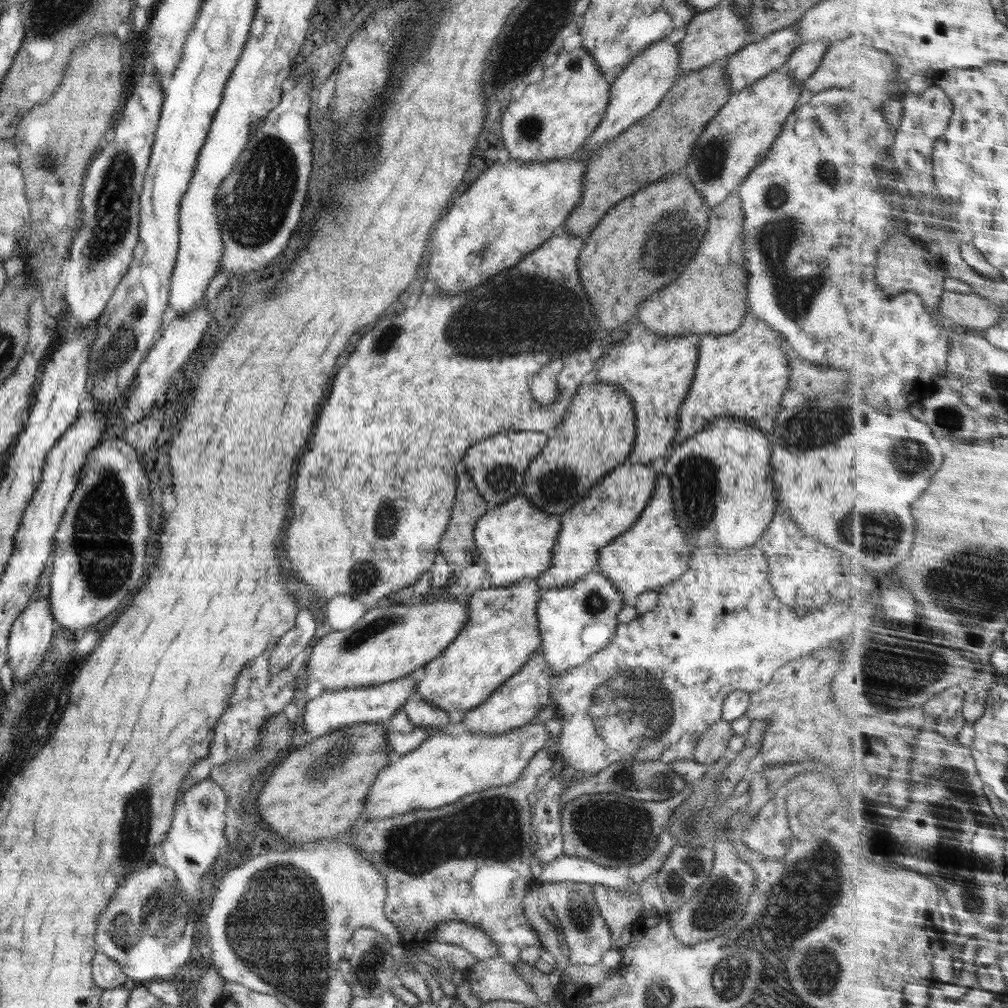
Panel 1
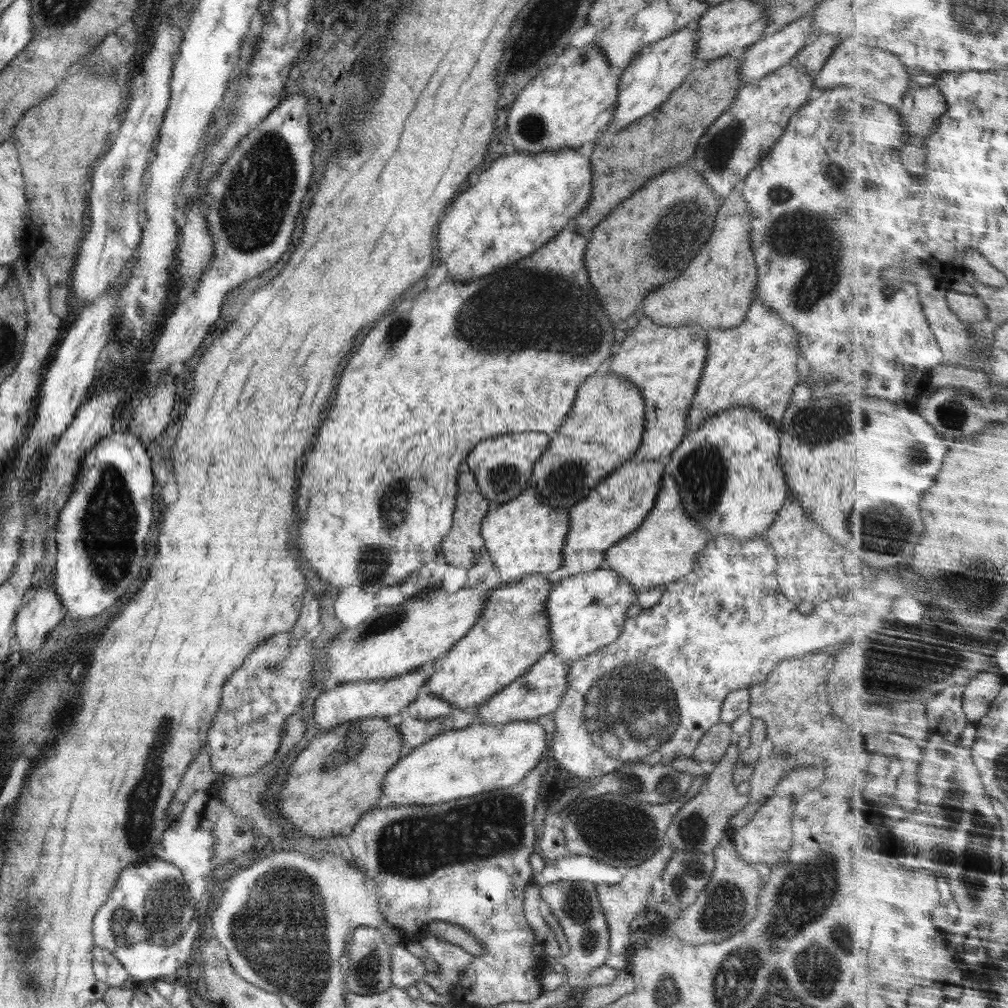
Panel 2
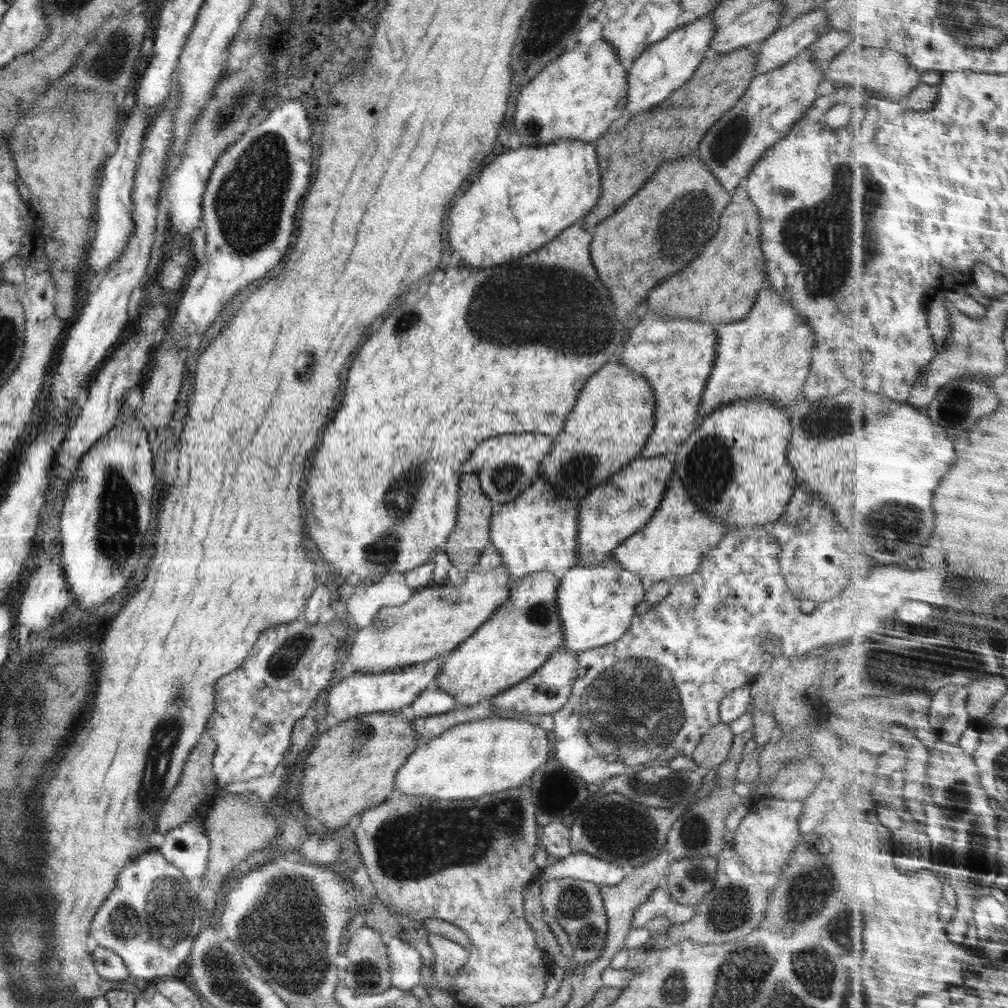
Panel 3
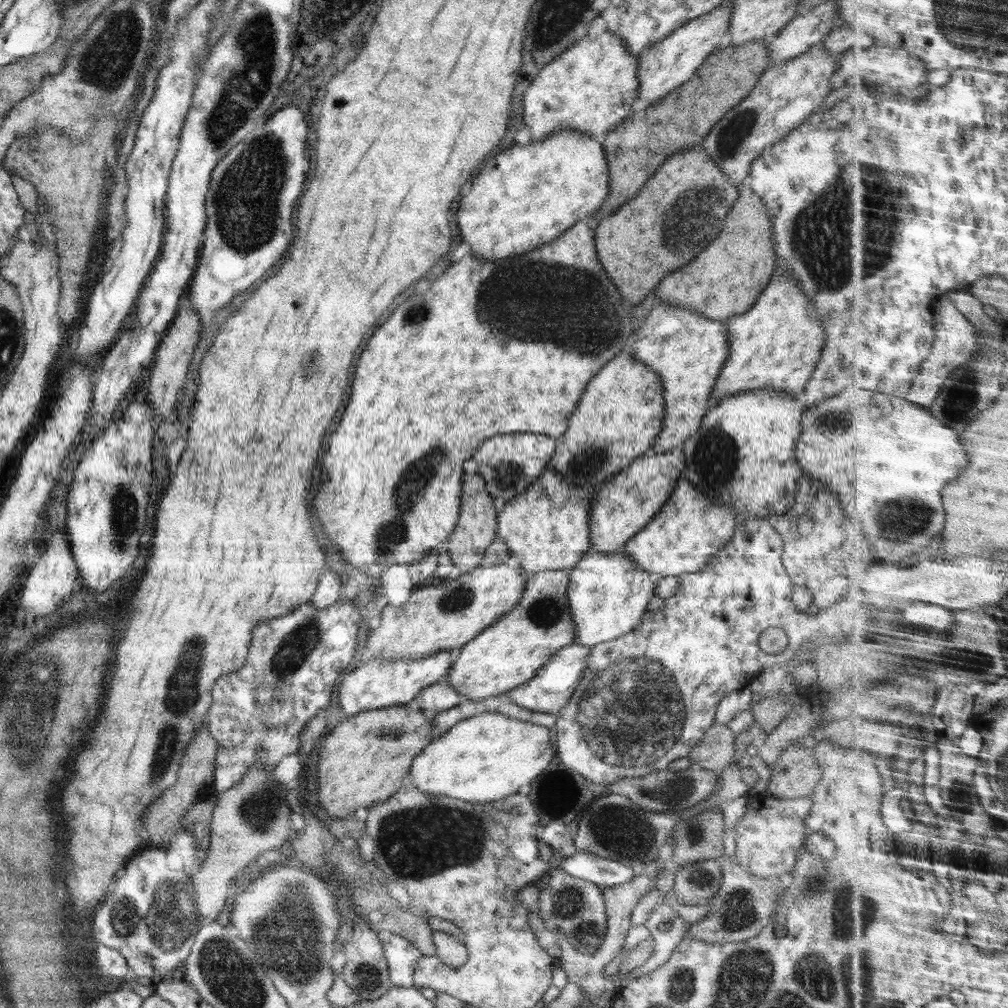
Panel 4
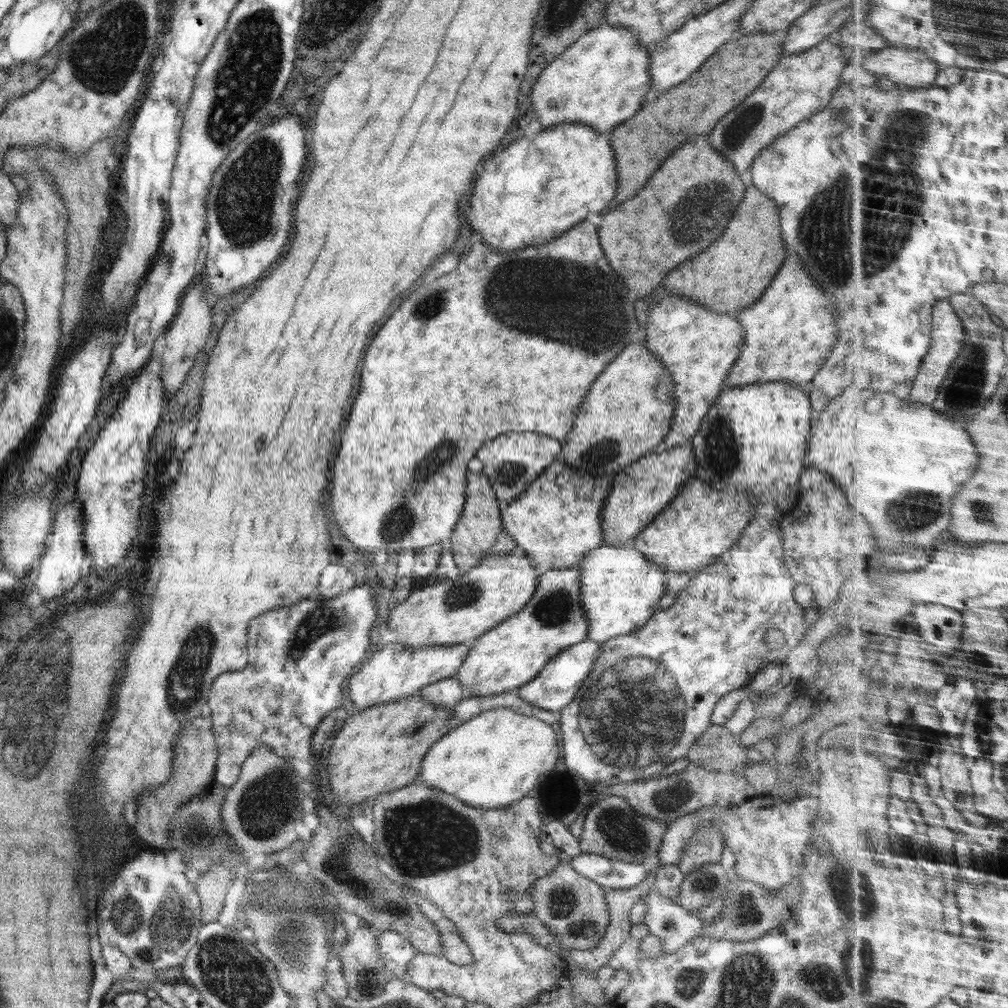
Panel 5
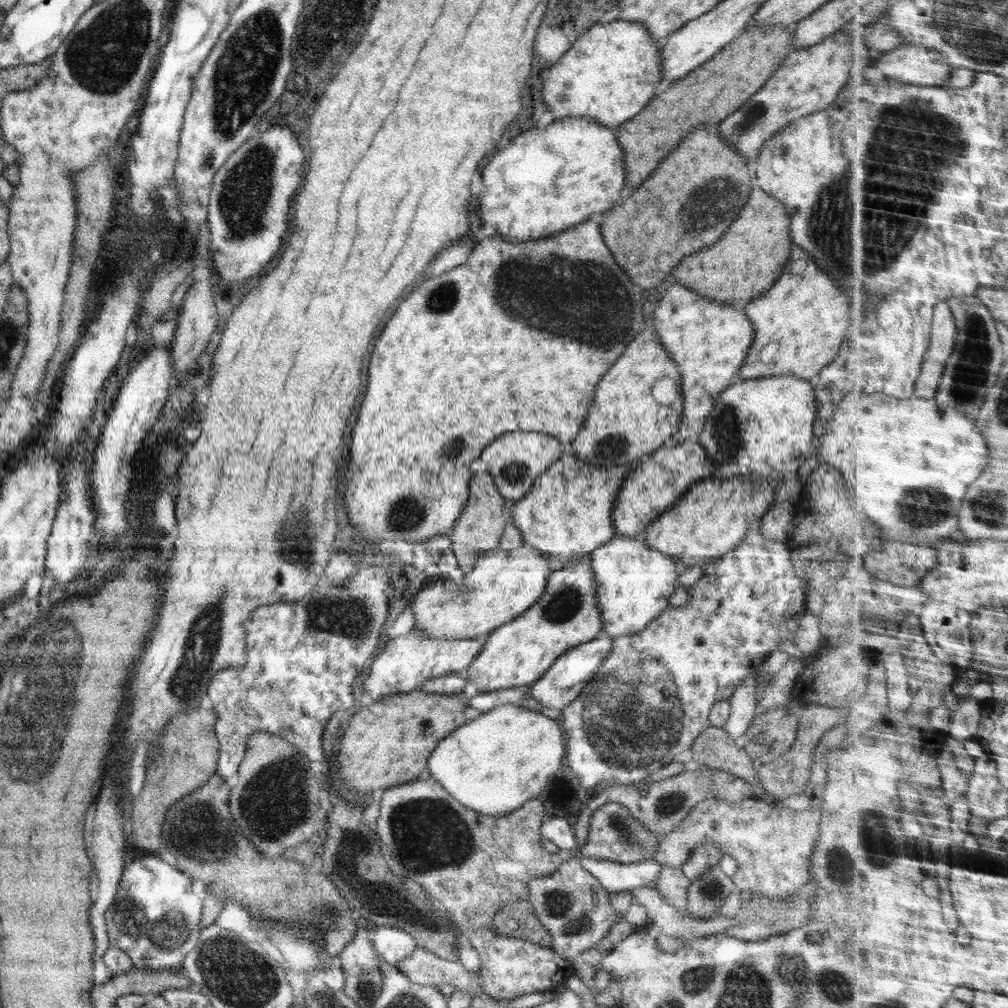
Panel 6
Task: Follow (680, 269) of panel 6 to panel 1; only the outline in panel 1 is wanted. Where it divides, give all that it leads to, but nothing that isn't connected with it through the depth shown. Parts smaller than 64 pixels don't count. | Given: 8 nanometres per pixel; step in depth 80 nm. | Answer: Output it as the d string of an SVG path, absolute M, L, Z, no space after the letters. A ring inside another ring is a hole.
M737 192L713 206L709 212L708 228L698 252L682 271L682 276L656 291L639 306L635 314L639 323L661 337L680 337L683 334L697 334L698 337L706 334L722 336L734 332L747 313L747 272L742 250L743 224L744 213Z

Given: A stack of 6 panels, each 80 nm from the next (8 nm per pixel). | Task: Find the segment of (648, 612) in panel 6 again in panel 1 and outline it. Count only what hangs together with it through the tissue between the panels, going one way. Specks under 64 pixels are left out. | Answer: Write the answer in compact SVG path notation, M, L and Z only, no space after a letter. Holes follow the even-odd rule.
M587 572L575 583L562 588L547 589L537 602L538 630L541 638L540 652L553 674L569 671L586 662L594 653L604 648L615 637L618 612L625 600L615 584L601 572Z

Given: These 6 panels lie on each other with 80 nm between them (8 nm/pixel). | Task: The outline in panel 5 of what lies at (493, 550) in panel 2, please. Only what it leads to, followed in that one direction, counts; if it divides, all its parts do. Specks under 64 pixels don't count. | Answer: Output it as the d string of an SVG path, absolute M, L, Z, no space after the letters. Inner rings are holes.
M555 460L518 498L508 503L501 513L503 530L529 556L538 572L575 566L580 557L603 545L601 510L616 475L592 477Z

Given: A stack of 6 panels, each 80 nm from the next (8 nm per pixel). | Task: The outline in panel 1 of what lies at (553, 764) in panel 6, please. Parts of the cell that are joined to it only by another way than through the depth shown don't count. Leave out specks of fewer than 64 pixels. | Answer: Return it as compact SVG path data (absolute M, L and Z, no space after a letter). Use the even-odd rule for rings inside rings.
M531 722L509 730L498 736L487 733L470 732L463 734L445 734L436 732L426 737L413 751L395 757L390 764L380 769L376 780L367 792L366 821L374 819L388 819L395 814L406 814L411 810L435 810L447 804L454 804L463 796L472 795L478 791L486 791L493 786L502 786L513 783L525 769L526 763L535 756L551 734L542 724Z

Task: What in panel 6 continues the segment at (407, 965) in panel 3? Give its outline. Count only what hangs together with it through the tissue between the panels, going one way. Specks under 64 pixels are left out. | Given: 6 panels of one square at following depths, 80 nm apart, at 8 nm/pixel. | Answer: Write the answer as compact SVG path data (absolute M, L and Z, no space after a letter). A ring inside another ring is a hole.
M380 926L374 931L373 947L376 953L394 968L398 968L398 963L410 957L417 948L414 938L398 927Z

